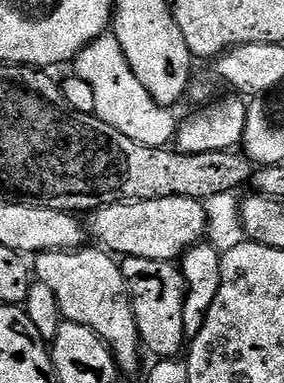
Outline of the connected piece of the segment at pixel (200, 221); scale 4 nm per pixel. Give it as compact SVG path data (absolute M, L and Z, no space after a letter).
M161 197L141 199L137 203L114 203L90 212L89 219L90 234L92 231L104 243L100 244L108 252L132 259L170 263L184 256L194 245L204 242L208 234L204 204L189 197Z

